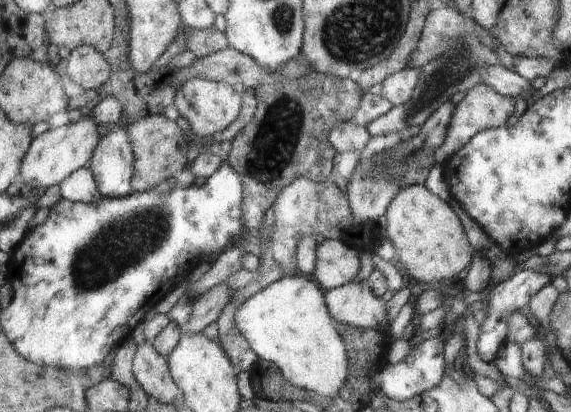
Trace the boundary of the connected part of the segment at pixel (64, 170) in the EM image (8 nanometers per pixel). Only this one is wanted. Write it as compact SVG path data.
M83 116L75 122L38 134L21 165L21 183L28 184L31 188L62 184L72 172L88 166L102 136L103 131L91 116Z

